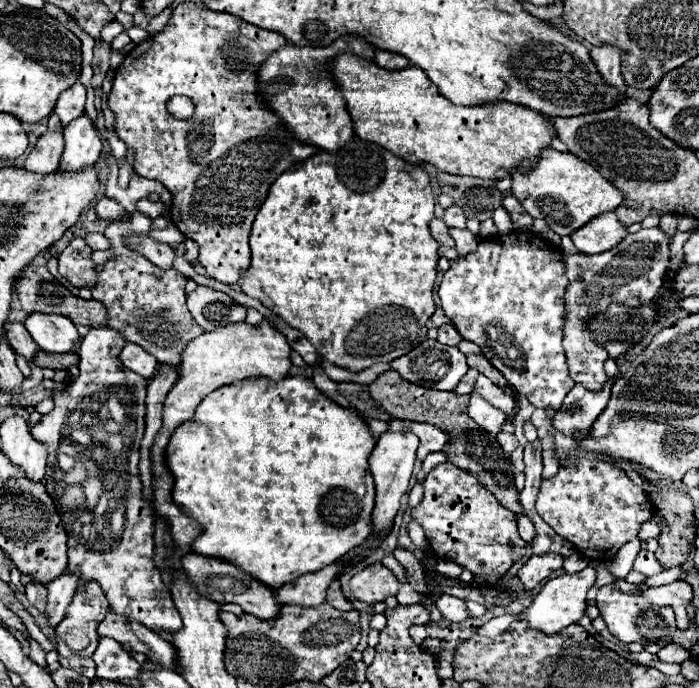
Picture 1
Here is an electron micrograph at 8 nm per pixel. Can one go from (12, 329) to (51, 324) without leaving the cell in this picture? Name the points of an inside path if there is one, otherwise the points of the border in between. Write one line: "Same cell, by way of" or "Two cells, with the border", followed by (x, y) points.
Two cells, with the border (23, 323), (25, 325), (25, 328), (28, 330), (29, 336), (32, 336), (32, 339), (37, 343), (37, 348), (40, 348), (41, 351)

